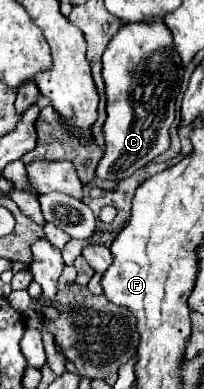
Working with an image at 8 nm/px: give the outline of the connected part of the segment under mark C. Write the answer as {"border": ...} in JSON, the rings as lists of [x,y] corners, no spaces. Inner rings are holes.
{"border":[[[164,21],[124,23],[108,43],[102,63],[108,119],[104,123],[106,153],[96,167],[96,175],[118,183],[168,149],[168,127],[174,121],[174,101],[178,97],[184,65]]]}

